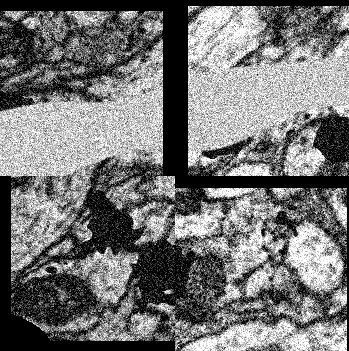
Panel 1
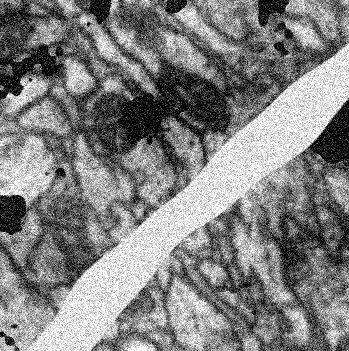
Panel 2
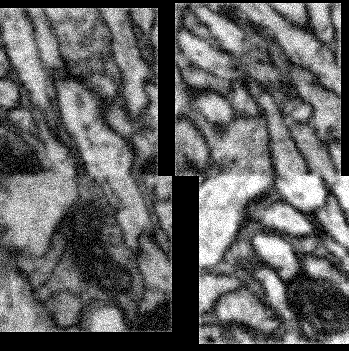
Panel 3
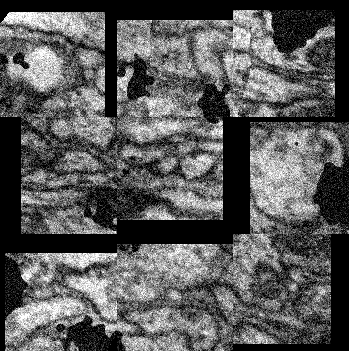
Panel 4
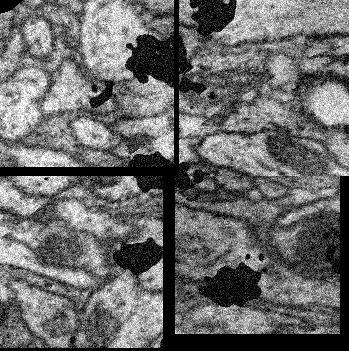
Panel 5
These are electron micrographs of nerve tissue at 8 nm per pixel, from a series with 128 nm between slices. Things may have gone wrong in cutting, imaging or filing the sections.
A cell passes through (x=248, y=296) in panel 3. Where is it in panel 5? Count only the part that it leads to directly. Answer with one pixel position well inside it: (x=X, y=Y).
(x=70, y=90)

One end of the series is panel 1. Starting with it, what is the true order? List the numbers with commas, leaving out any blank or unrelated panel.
1, 5, 4, 2, 3

